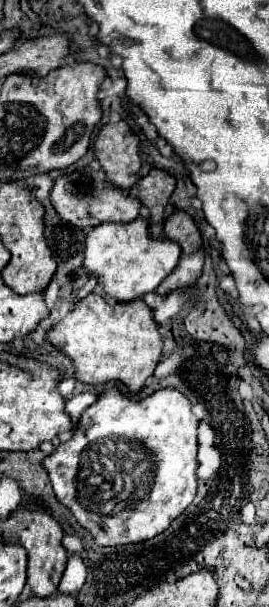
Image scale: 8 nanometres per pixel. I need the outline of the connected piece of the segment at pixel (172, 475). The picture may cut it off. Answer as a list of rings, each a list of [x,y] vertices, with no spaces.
[[[108,387],[106,391],[100,393],[98,401],[94,405],[90,405],[82,413],[82,417],[78,421],[78,429],[74,431],[72,439],[66,441],[66,443],[60,443],[56,447],[56,451],[50,457],[46,457],[44,465],[46,465],[46,471],[50,475],[50,481],[52,481],[52,487],[54,487],[54,493],[58,497],[58,501],[72,511],[76,521],[82,523],[82,527],[86,527],[92,533],[92,537],[96,539],[98,545],[116,547],[116,545],[146,541],[146,539],[152,539],[152,537],[160,535],[164,529],[168,529],[170,523],[192,503],[192,499],[196,495],[196,485],[198,485],[198,477],[196,477],[196,469],[198,469],[198,459],[196,459],[196,455],[198,455],[198,433],[196,431],[198,431],[198,419],[192,413],[192,403],[178,389],[170,389],[170,387],[160,389],[160,391],[152,393],[152,395],[136,401],[136,399],[128,397],[124,391],[120,391],[120,387]]]

